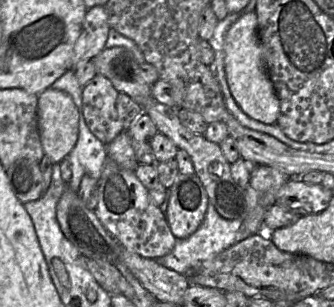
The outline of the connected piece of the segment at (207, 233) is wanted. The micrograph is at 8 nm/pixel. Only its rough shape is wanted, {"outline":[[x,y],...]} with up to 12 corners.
{"outline":[[209,203],[200,227],[157,262],[179,274],[240,241],[243,220]]}

